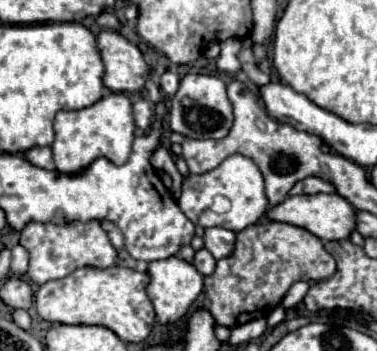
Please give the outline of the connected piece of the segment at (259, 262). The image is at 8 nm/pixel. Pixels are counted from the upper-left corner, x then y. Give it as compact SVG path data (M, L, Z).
M266 221L266 223L250 225L244 231L236 233L234 251L228 257L220 259L216 263L216 271L204 279L204 293L210 299L208 311L214 315L218 325L232 329L232 327L244 325L252 319L268 317L272 313L272 309L282 303L284 295L288 293L288 289L296 281L328 279L330 275L334 275L334 271L336 271L336 261L324 249L322 241L316 235L308 233L306 229L296 227L296 225L288 225L288 223L278 223L278 221Z

